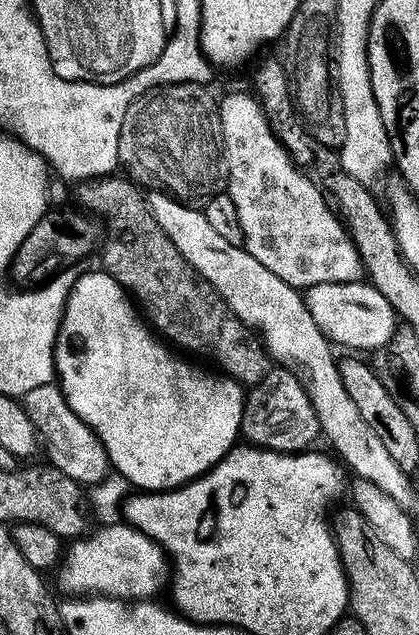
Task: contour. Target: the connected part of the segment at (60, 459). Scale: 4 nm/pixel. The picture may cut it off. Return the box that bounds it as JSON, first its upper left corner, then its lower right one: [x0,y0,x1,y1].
[23,383,110,486]

